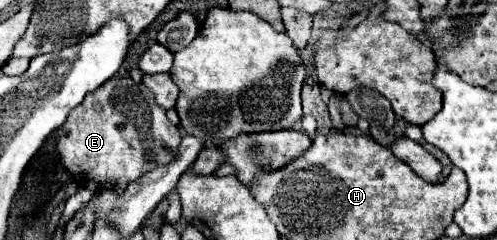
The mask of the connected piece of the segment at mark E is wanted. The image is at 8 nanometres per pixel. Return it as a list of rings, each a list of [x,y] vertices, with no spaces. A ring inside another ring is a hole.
[[[111,78],[103,86],[99,86],[95,94],[87,94],[83,106],[77,106],[69,114],[67,122],[57,130],[57,150],[61,154],[65,168],[71,174],[75,174],[79,186],[85,186],[93,192],[125,190],[129,182],[171,162],[177,154],[179,144],[179,128],[167,120],[165,110],[155,104],[153,94],[147,92],[143,84],[135,84],[131,78]]]

